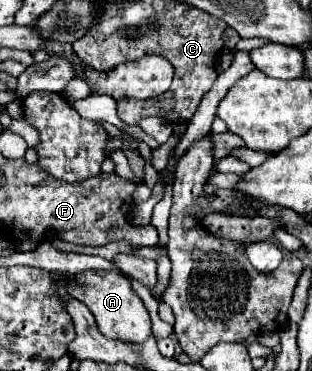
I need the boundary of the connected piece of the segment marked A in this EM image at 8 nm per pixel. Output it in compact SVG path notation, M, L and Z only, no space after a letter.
M85 270L85 272L79 272L75 280L77 280L77 286L69 288L69 292L91 310L91 314L97 320L99 332L105 338L143 344L153 334L149 312L143 300L133 292L129 280L123 274L107 272L107 270Z

